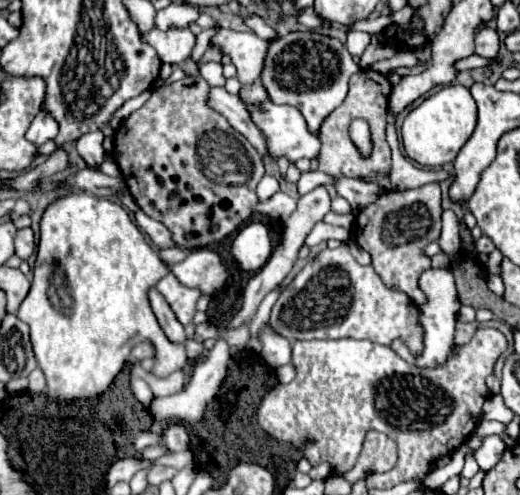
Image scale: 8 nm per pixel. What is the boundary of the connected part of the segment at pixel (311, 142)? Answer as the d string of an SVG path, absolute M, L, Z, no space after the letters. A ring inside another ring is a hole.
M254 83L252 87L242 87L240 99L244 103L254 103L254 101L260 101L262 103L260 109L250 107L250 117L262 129L262 133L266 135L266 139L268 139L268 151L270 151L270 155L274 159L280 157L280 155L284 155L288 159L302 159L302 157L306 157L306 159L318 159L320 157L322 143L320 143L320 139L314 133L308 131L306 121L300 115L300 111L296 111L296 107L270 103L268 97L264 95L264 87L260 83Z

